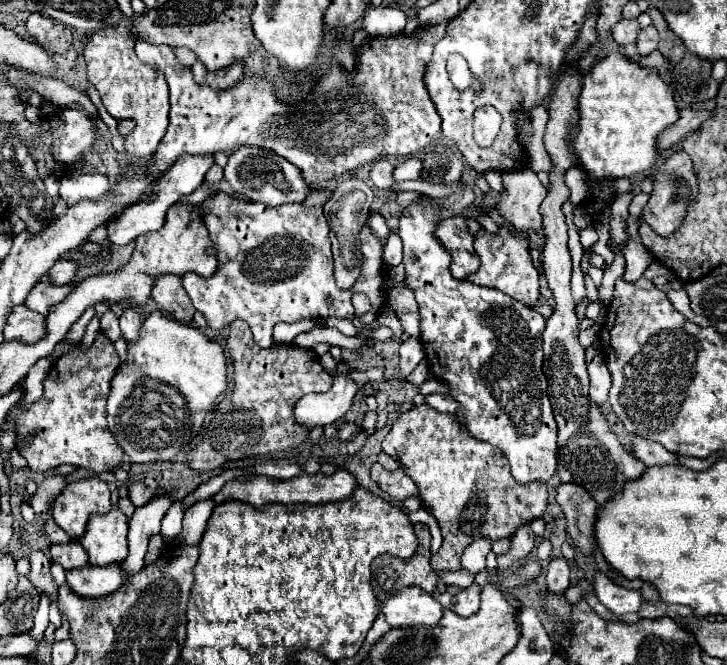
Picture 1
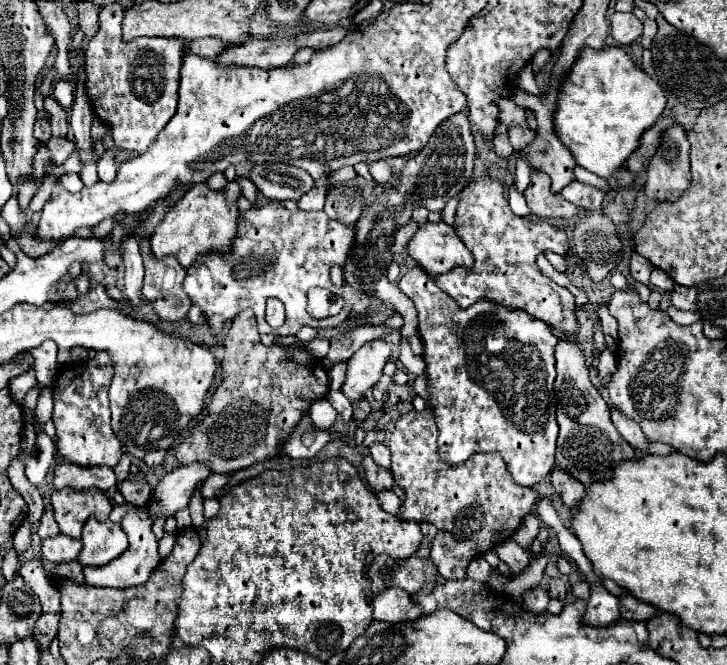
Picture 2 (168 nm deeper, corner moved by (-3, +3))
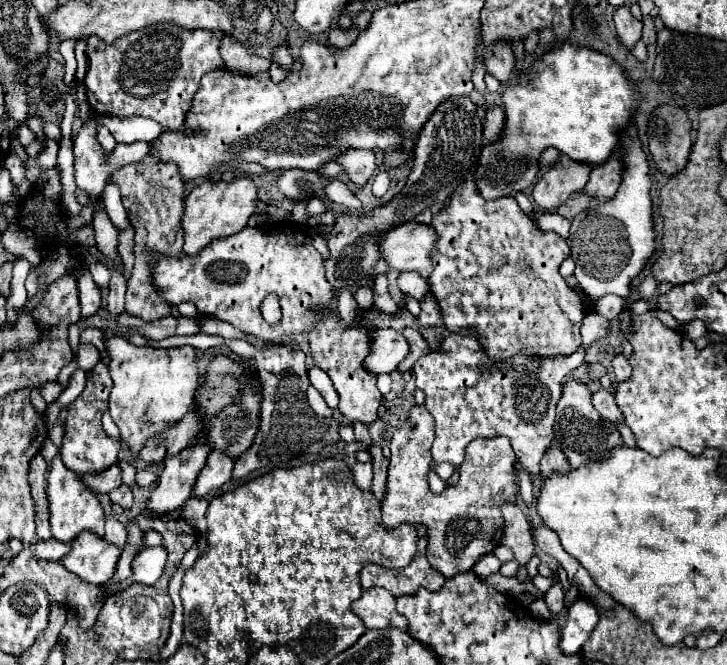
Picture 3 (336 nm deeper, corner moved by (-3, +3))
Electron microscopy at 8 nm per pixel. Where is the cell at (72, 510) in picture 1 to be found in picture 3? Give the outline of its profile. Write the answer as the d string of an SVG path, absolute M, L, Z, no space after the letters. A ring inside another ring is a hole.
M60 455L52 459L50 473L48 473L48 503L50 503L50 529L52 537L62 543L72 543L74 537L82 531L92 531L98 537L104 537L104 511L100 501L94 497L94 493L72 473L64 467Z

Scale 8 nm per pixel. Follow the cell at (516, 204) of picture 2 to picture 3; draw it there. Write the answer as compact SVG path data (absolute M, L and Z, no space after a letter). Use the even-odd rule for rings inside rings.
M538 215L538 225L546 231L554 231L554 233L562 235L562 239L566 239L568 231L570 231L570 221L560 215Z

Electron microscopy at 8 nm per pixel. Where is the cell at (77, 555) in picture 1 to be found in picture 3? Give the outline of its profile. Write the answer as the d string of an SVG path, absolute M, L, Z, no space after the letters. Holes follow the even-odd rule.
M48 539L48 541L38 541L34 545L34 555L38 559L60 561L60 557L64 557L64 553L68 553L68 549L70 549L68 543L60 543L56 539Z

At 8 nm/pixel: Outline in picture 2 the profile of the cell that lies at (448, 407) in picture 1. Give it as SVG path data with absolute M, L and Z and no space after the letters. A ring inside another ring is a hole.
M425 376L416 378L414 382L414 390L416 395L420 395L420 397L426 401L426 405L430 407L430 393L428 393L428 384Z

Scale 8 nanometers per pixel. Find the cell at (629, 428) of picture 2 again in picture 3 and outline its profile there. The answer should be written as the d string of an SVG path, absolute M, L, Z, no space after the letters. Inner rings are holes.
M600 389L600 391L592 393L592 405L594 405L594 409L596 409L604 419L608 419L608 421L612 421L612 423L624 421L622 413L618 411L618 405L616 405L616 401L614 401L614 395L612 395L610 391Z

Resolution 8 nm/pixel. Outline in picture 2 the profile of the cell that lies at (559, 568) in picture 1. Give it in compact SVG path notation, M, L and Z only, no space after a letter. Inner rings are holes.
M554 577L554 579L550 581L550 589L548 589L550 597L564 599L564 597L566 597L566 591L568 591L568 585L566 585L566 581L564 581L562 577Z

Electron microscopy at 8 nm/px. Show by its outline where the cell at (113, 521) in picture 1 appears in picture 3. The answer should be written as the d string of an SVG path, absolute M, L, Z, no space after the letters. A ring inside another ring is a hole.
M80 533L70 543L70 553L62 557L62 565L90 585L106 585L116 571L120 549L92 533Z

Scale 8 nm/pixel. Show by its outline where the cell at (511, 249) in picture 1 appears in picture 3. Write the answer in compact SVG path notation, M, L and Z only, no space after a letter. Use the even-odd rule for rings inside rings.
M466 181L452 195L448 209L432 217L432 227L438 237L432 251L434 271L428 283L432 295L438 295L436 301L448 331L476 331L482 349L486 349L486 355L496 363L508 363L518 353L526 357L566 357L582 347L580 325L586 311L590 311L590 301L586 295L568 287L558 273L560 263L570 257L570 247L560 235L538 229L518 207L514 197L484 201L480 193L476 193L474 181Z

